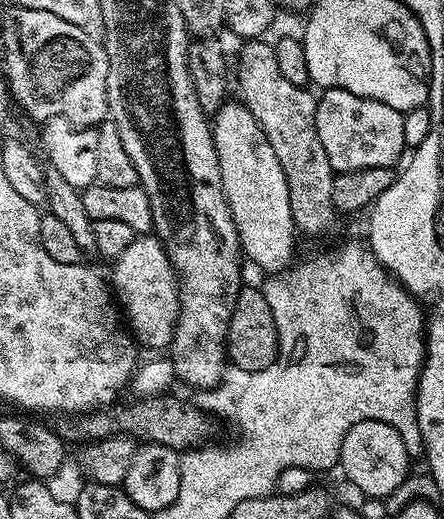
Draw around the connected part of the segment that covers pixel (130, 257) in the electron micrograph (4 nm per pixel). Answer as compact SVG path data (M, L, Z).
M137 236L111 268L110 285L122 313L124 309L123 316L131 336L143 348L145 345L148 349L167 350L171 346L176 320L180 314L180 287L159 237Z

